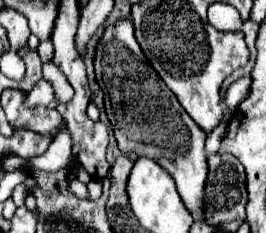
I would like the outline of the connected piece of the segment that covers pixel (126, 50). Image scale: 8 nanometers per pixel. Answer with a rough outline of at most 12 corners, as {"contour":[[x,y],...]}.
{"contour":[[131,20],[95,76],[119,150],[151,158],[201,216],[207,134],[147,62]]}

